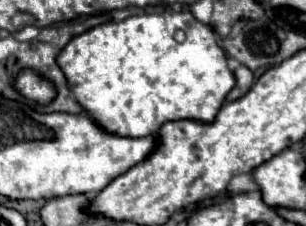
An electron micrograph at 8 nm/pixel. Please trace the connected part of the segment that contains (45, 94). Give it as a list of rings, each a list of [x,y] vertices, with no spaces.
[[[22,71],[16,79],[16,89],[26,95],[32,101],[38,103],[48,103],[56,97],[56,89],[52,87],[52,83],[44,81],[40,75],[36,75],[34,71]]]

